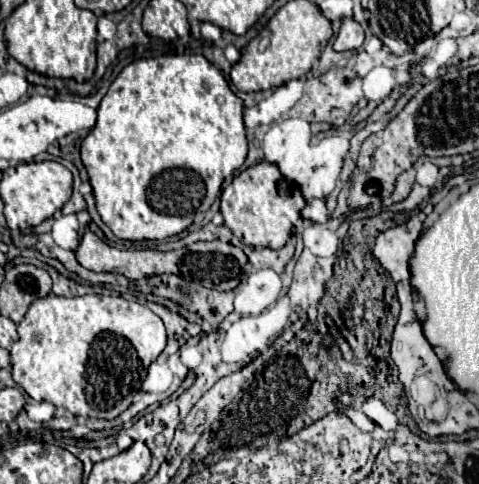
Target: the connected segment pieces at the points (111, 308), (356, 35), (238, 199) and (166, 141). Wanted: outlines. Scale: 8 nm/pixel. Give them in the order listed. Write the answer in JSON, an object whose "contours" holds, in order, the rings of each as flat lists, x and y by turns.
{"contours":[[[50,292,46,298,40,298,36,302,30,304,24,320,18,324,18,334,20,334,20,340,12,344,10,348,10,358,12,358,12,376,14,376,14,382,24,388,34,400,46,400,50,404,54,404,56,408,66,408,70,410,72,414,76,416,88,416,88,418,104,418,104,420,110,420,110,418,116,418,118,414,122,414,134,400,134,396,138,394,140,390,140,384,144,382,146,378,146,370,148,366,160,356,160,352,166,348,166,330,164,330,164,322,160,320,160,316,156,316,150,308,138,304,138,302,132,302,132,300,124,300,120,295,112,293,110,295,101,294,86,294,84,296,72,296,72,298,66,298,66,296,56,296,53,292]],[[344,18,334,42,334,50,338,52,356,50,362,46,362,42,364,42,364,28,354,18]],[[258,162,246,170,242,170,222,192,220,212,224,216,224,224,244,240,248,246,268,246,282,248,290,234,294,222,300,218,300,210,306,206,300,188,296,184,284,180,276,164]],[[166,54,158,58,148,58,148,60,146,58,134,60,132,64,128,64,118,74,118,78,110,84,106,96,100,102,100,114,98,114,96,126,82,140,82,162,92,184,96,208,104,224,108,224,110,230,114,232,114,236,124,240,165,240,168,236,174,236,186,230,196,220,196,214,204,214,212,206,212,202,218,198,222,190,222,182,230,178,234,170,238,170,246,160,248,142,246,142,246,132,244,132,242,110,244,110,242,100,230,90,222,72,214,64,210,64,202,54,190,54,190,56]]]}

